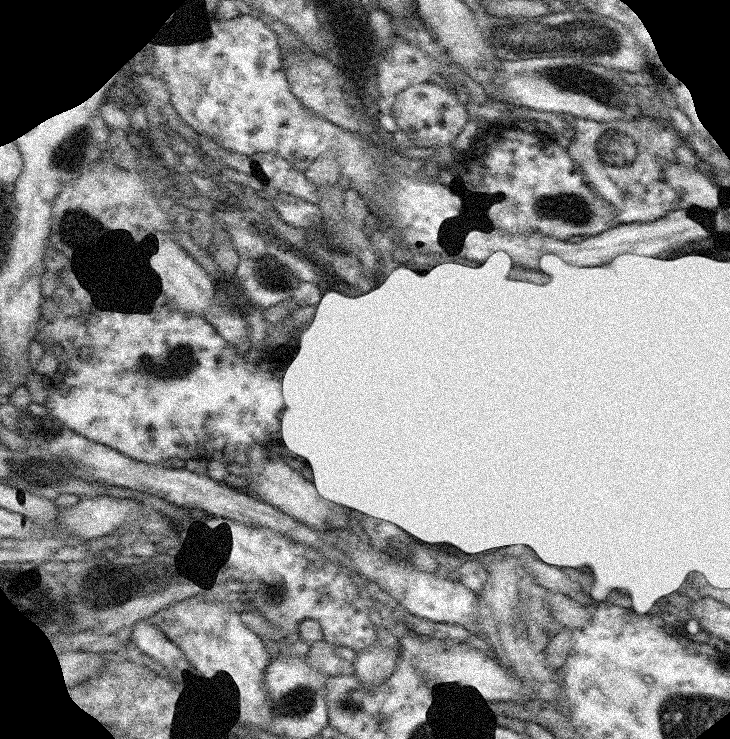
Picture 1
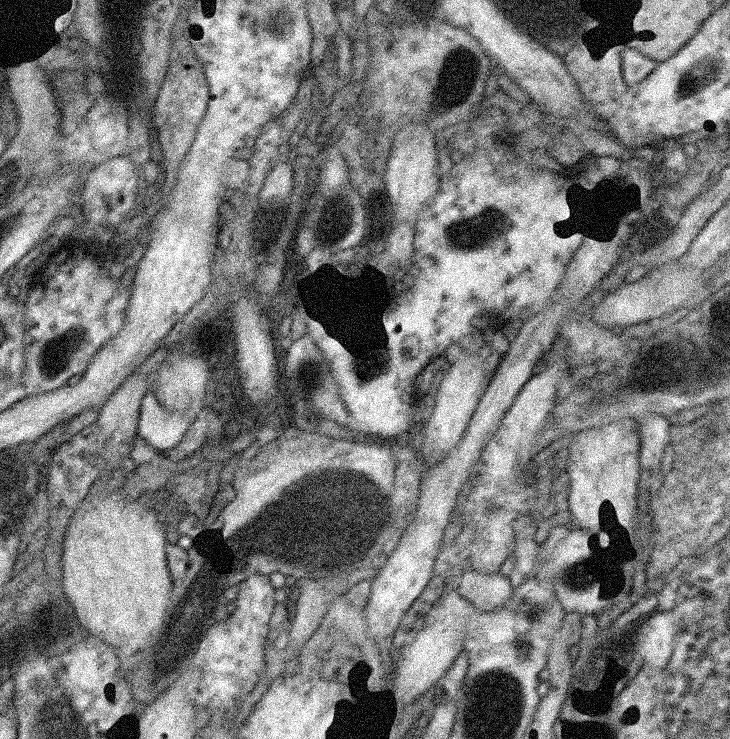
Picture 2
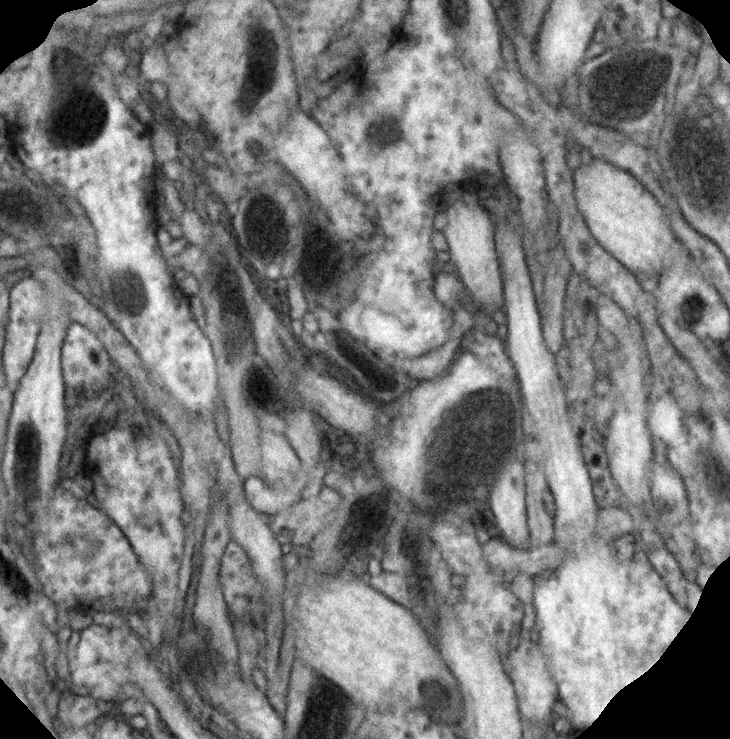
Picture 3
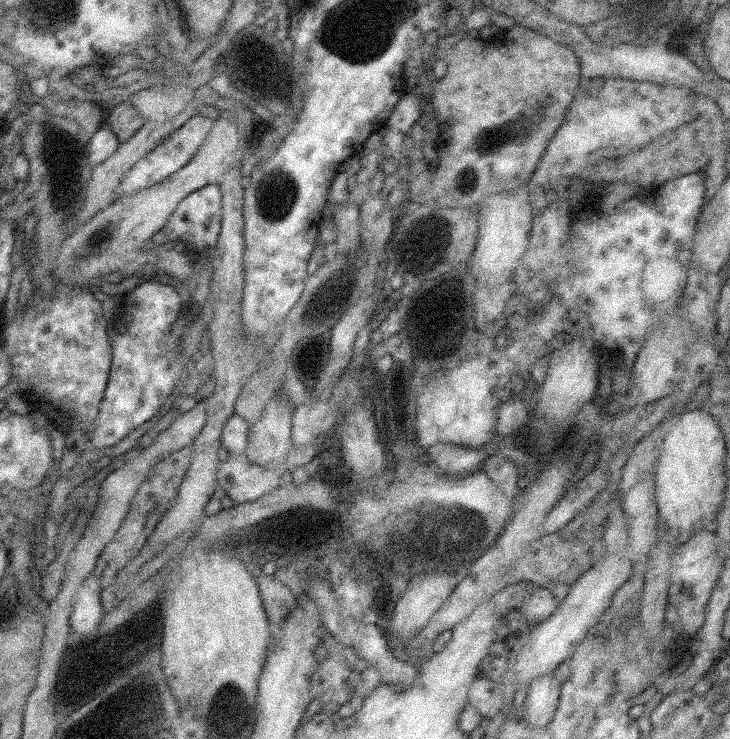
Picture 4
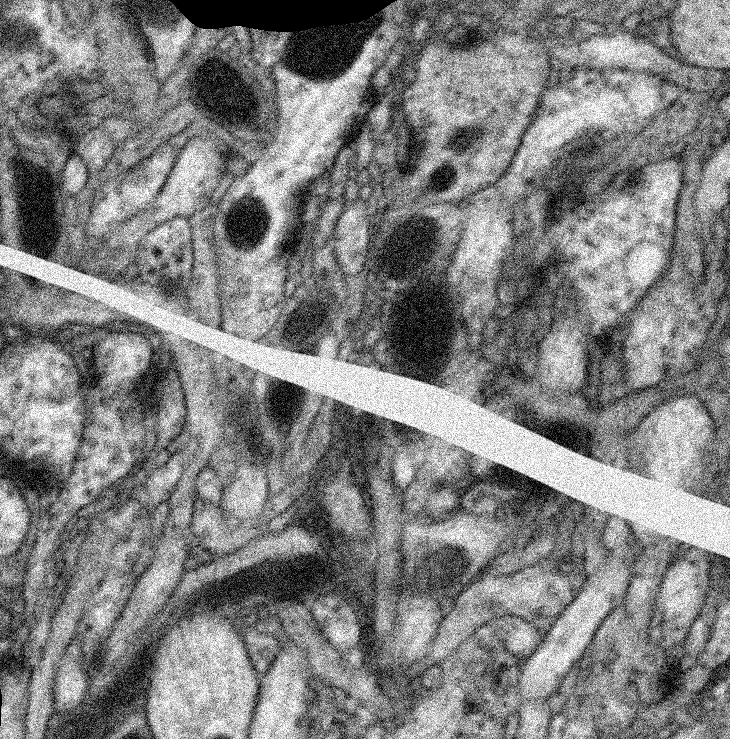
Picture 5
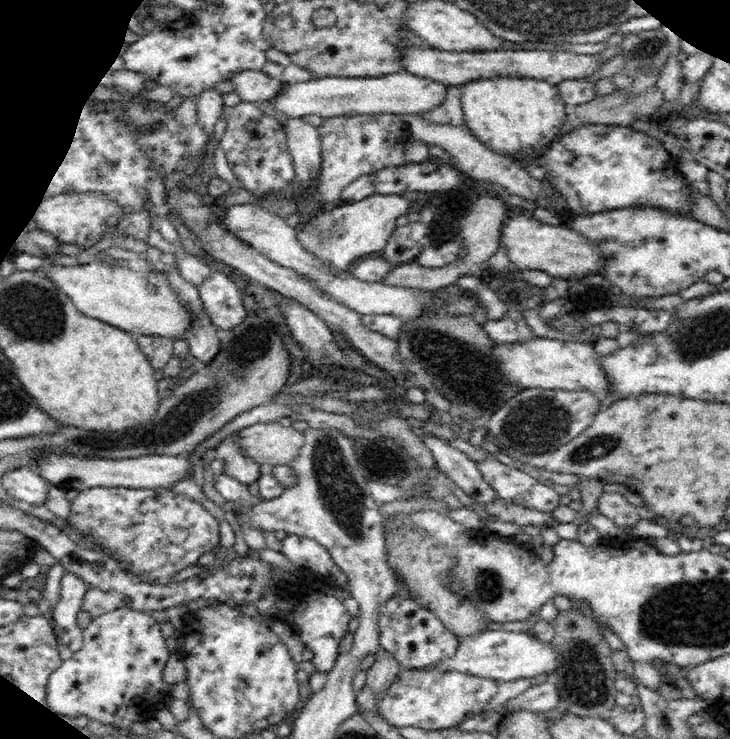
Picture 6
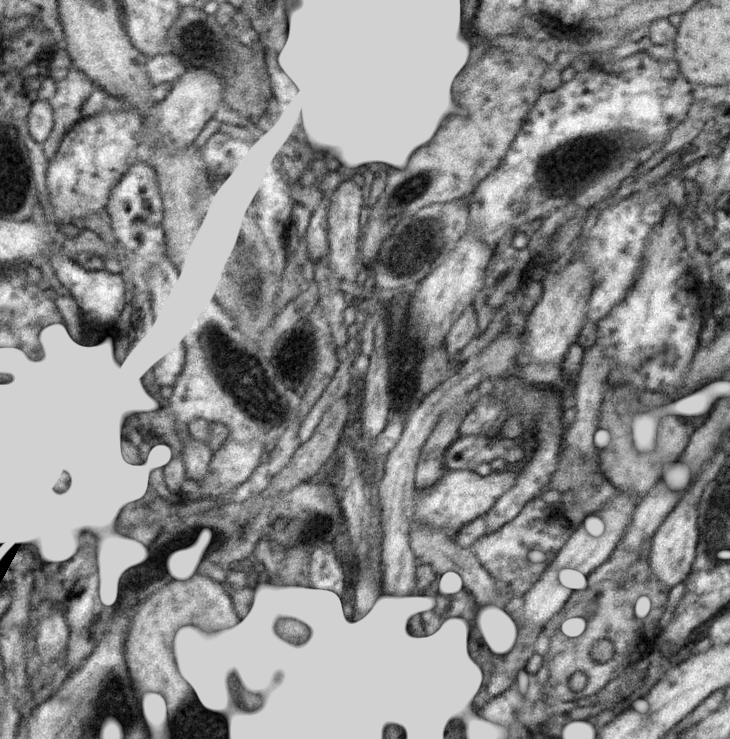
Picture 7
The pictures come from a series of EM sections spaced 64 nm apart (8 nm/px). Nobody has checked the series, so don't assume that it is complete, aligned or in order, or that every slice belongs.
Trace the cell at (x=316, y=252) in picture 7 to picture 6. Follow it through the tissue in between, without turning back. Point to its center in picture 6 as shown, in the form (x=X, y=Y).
(x=500, y=509)

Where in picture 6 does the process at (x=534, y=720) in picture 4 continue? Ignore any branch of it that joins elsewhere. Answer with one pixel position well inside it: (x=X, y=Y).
(x=252, y=85)

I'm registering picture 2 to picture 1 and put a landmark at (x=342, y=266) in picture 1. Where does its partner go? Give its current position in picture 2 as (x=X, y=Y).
(x=275, y=259)

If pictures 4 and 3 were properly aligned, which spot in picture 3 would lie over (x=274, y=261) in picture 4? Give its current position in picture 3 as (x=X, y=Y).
(x=168, y=341)

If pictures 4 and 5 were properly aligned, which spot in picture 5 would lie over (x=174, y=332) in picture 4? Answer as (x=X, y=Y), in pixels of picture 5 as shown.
(x=146, y=381)

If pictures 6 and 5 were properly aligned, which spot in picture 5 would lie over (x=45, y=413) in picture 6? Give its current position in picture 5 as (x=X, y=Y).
(x=145, y=716)

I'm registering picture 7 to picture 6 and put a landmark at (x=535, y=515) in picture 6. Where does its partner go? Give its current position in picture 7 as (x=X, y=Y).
(x=329, y=197)

